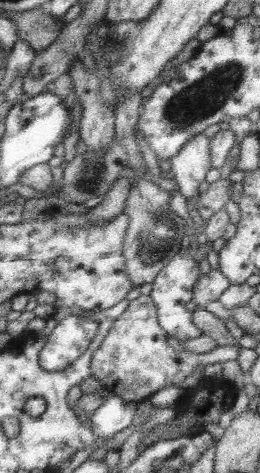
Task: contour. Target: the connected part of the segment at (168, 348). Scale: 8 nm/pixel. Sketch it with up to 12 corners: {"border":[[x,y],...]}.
{"border":[[151,295],[129,303],[92,354],[91,376],[139,404],[236,345],[186,351]]}

